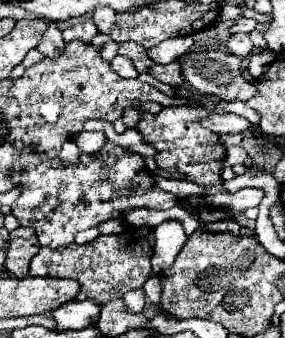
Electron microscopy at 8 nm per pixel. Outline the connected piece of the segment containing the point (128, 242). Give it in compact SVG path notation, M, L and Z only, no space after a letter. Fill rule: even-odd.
M136 228L126 230L120 236L100 236L84 246L70 244L64 250L40 248L40 252L32 258L30 274L32 276L50 276L50 278L72 278L80 284L80 292L76 296L82 300L96 300L106 304L114 298L122 298L126 292L142 288L150 272L150 256L152 256L152 230Z

